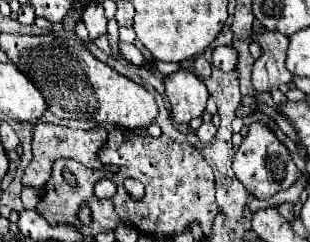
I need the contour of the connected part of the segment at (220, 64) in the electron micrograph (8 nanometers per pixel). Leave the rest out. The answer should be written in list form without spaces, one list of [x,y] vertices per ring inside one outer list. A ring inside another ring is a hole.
[[[215,47],[211,63],[213,63],[213,67],[217,67],[221,71],[231,73],[237,67],[237,59],[239,59],[239,53],[233,47]]]

